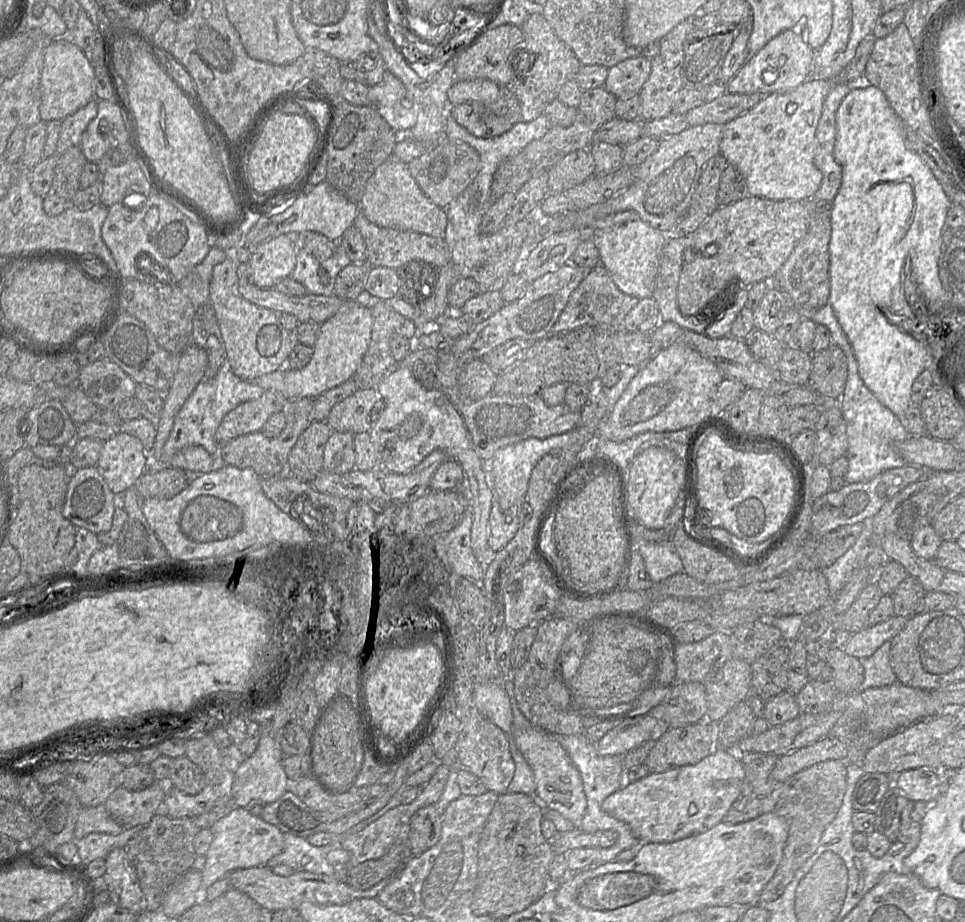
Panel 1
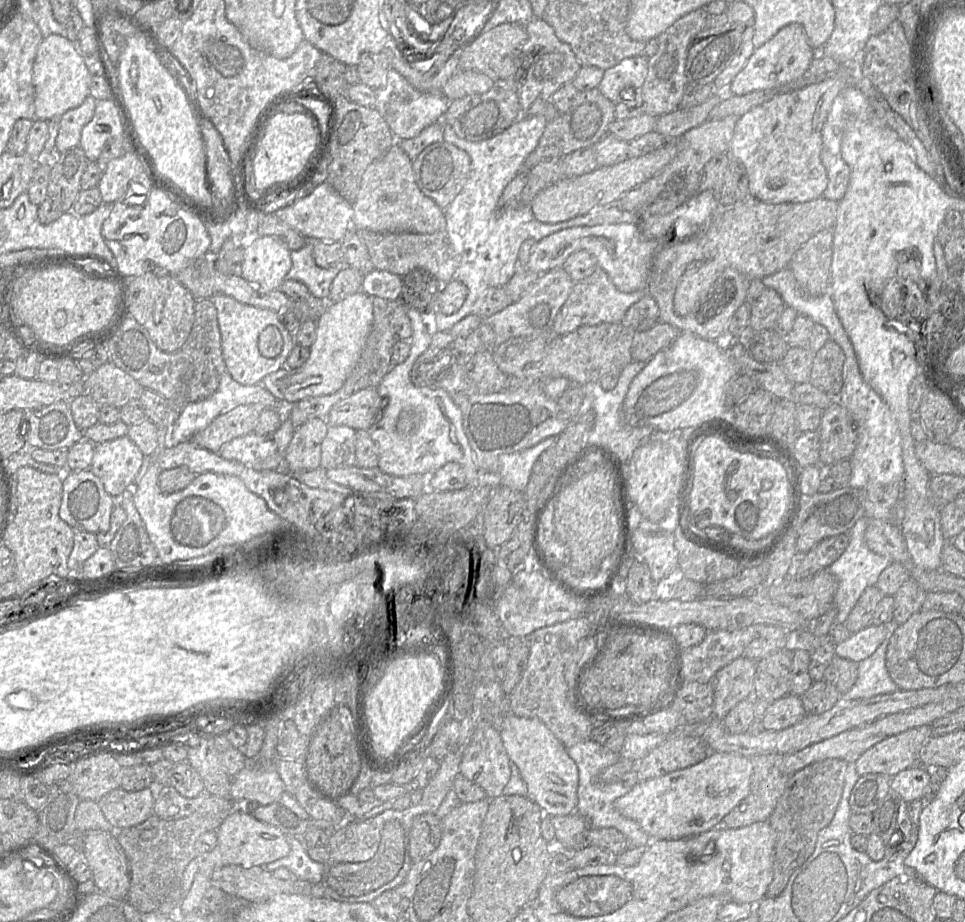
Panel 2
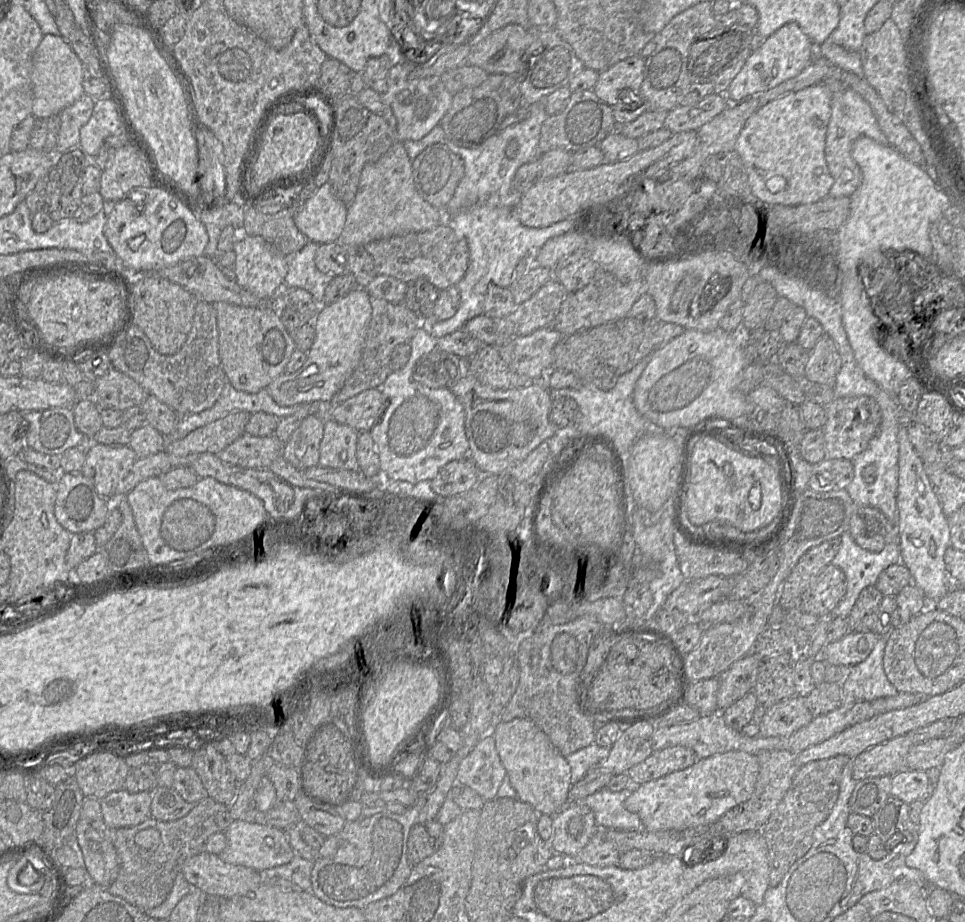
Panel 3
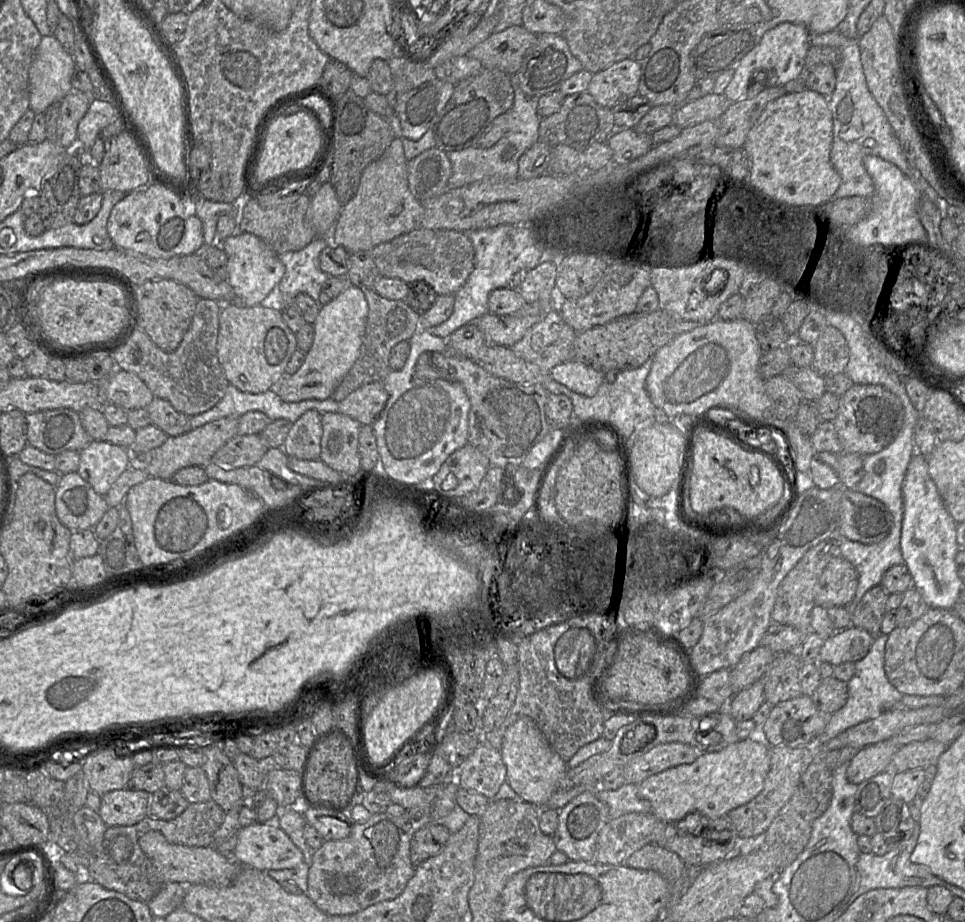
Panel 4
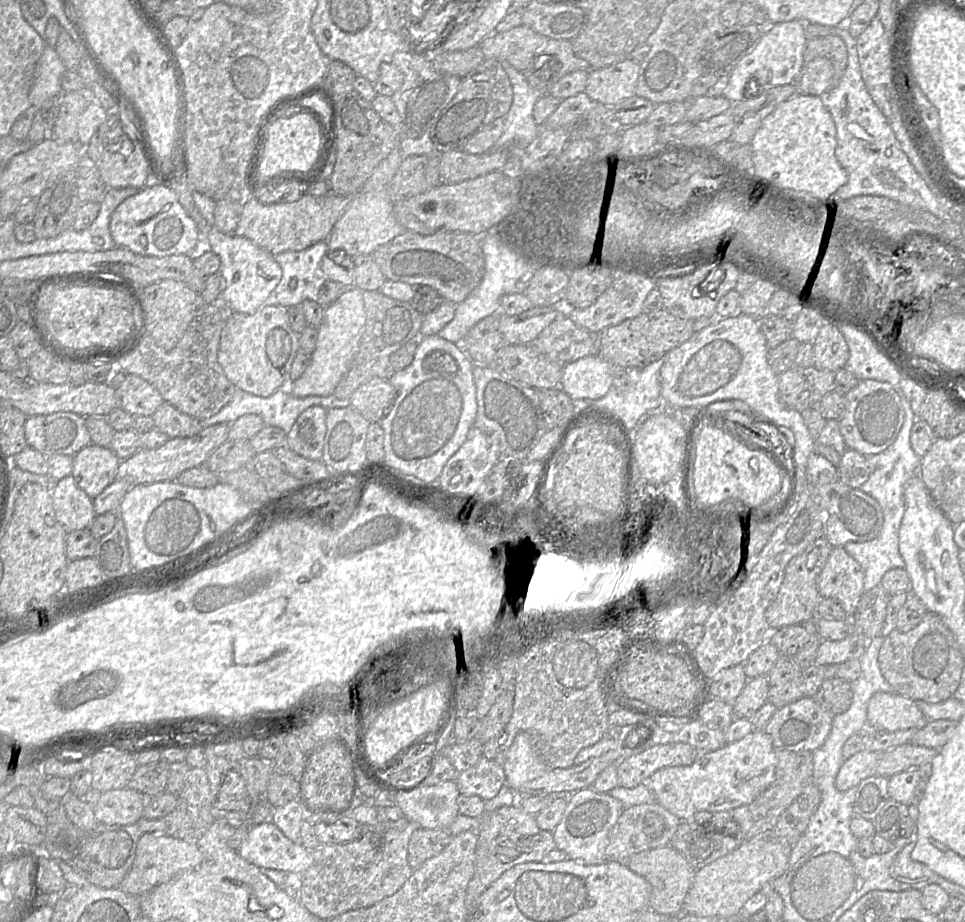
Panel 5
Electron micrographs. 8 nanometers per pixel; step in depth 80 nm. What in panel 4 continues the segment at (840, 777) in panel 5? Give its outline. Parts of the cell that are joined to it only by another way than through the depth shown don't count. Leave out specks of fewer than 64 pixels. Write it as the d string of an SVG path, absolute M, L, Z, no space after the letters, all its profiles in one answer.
M888 740L862 748L848 762L846 778L849 783L861 782L885 772L895 752L902 746L896 746Z

